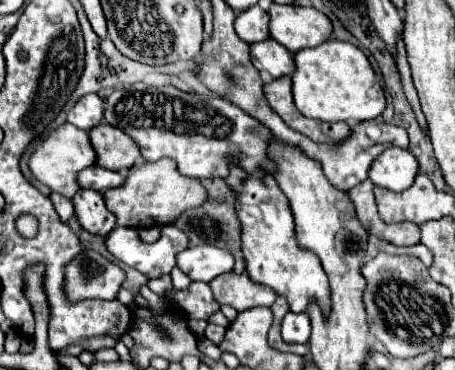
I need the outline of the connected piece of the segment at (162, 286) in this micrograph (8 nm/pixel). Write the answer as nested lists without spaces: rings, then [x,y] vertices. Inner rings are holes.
[[[165,275],[165,277],[157,277],[157,279],[149,279],[149,289],[151,291],[155,291],[157,295],[161,295],[161,297],[165,297],[171,289],[173,289],[173,285],[171,285],[171,277],[169,275]]]

